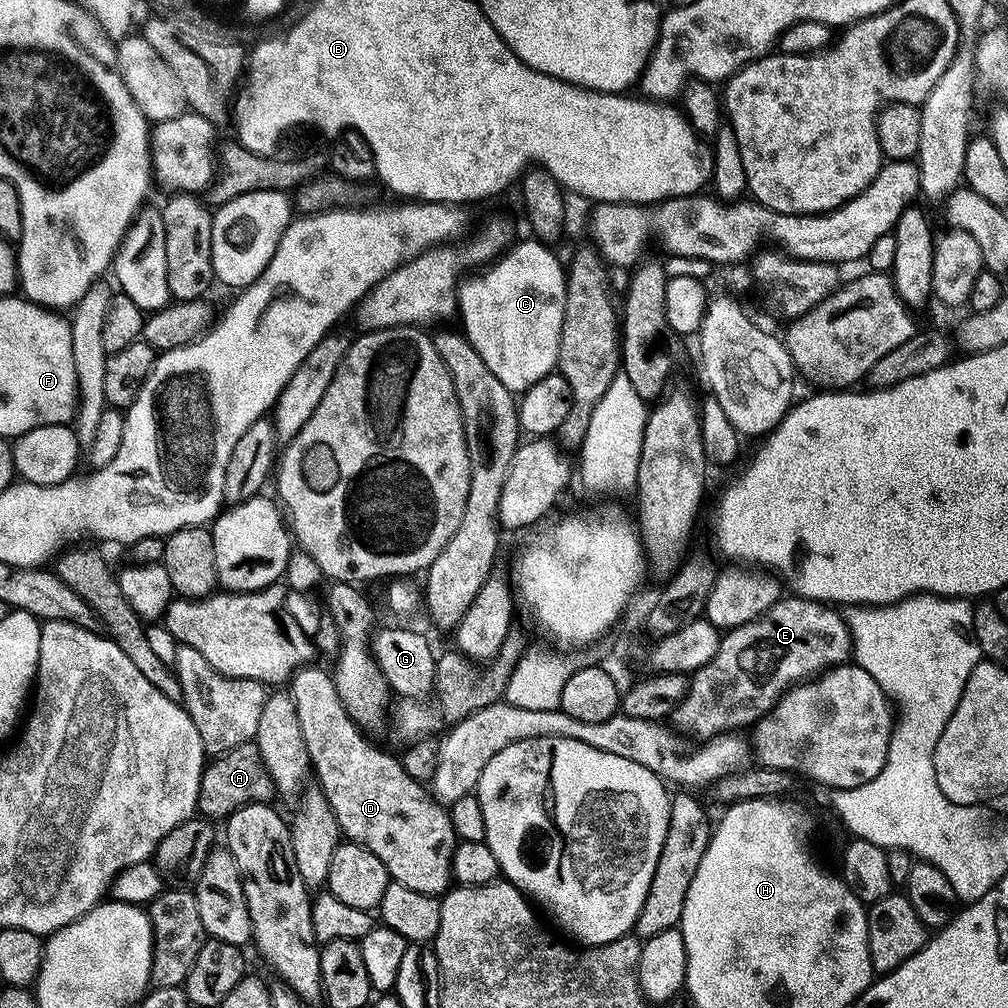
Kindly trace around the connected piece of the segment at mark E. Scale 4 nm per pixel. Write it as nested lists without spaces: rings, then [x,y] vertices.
[[[781,598],[769,612],[754,622],[725,631],[720,637],[718,654],[706,662],[697,672],[691,673],[688,692],[684,700],[673,710],[670,720],[681,737],[693,736],[696,742],[707,742],[715,736],[735,733],[755,725],[788,689],[813,676],[837,668],[853,655],[852,636],[843,615],[835,607],[818,604],[813,600]]]

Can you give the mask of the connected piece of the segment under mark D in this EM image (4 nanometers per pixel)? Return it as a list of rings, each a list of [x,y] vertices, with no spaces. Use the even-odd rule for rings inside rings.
[[[317,666],[297,668],[290,677],[290,695],[296,703],[298,726],[302,726],[302,738],[308,751],[311,771],[316,772],[318,788],[324,793],[329,809],[337,819],[341,833],[351,843],[360,844],[370,854],[374,854],[388,871],[389,877],[410,890],[424,892],[428,896],[439,897],[448,891],[452,880],[452,851],[458,839],[452,828],[449,813],[437,801],[430,798],[425,785],[412,780],[403,763],[380,748],[371,748],[356,721],[348,717],[348,711],[338,698],[335,679]]]

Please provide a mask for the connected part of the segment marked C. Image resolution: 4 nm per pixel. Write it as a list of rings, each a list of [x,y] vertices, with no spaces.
[[[527,238],[519,244],[513,243],[511,247],[505,251],[504,255],[493,260],[483,270],[477,271],[475,274],[468,274],[459,281],[456,289],[456,302],[458,305],[459,319],[464,319],[462,331],[468,337],[468,341],[474,346],[474,350],[478,350],[478,354],[482,358],[482,362],[486,362],[486,366],[490,366],[490,370],[498,378],[498,382],[502,382],[502,386],[509,388],[513,394],[523,394],[528,391],[530,386],[537,384],[543,376],[549,375],[557,367],[560,358],[560,339],[562,338],[562,322],[564,321],[564,311],[566,310],[566,298],[568,297],[568,281],[566,279],[566,268],[558,257],[552,253],[553,249],[545,244],[541,244],[535,238]]]

